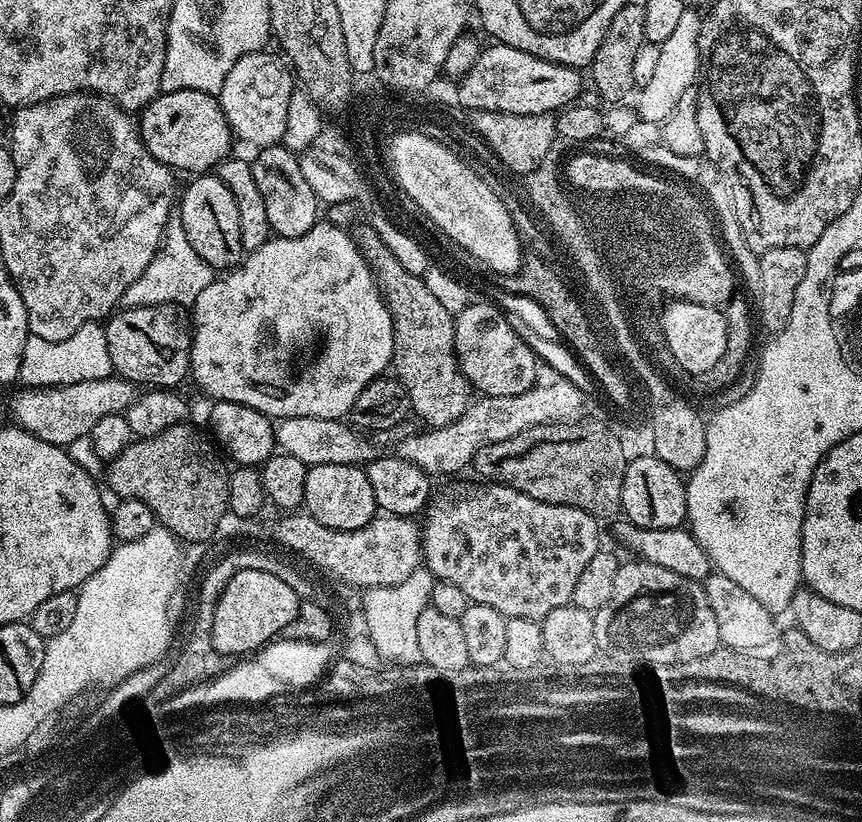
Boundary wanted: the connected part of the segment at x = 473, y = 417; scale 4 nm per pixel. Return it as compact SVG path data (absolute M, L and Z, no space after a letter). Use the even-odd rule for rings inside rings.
M561 379L558 383L560 384L540 382L535 388L522 394L481 395L469 403L468 409L456 421L406 437L394 448L395 455L414 462L414 466L427 472L429 477L436 478L439 472L456 472L464 467L467 469L479 448L485 448L494 442L506 442L514 438L514 434L522 434L522 430L530 430L542 424L571 424L579 421L580 411L586 400L585 393L580 392L568 380Z

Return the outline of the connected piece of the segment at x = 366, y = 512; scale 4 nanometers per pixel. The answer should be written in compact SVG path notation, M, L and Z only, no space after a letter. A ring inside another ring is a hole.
M313 464L306 474L306 490L304 491L303 507L323 526L334 531L352 532L363 528L378 516L374 490L370 490L370 478L363 467L355 464Z

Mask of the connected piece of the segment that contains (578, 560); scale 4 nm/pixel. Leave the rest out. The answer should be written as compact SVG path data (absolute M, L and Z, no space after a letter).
M480 482L480 485L462 484L458 488L452 488L449 492L442 493L440 497L438 496L427 505L426 511L422 516L420 551L422 553L423 567L431 572L436 580L445 580L461 588L462 594L466 594L466 598L471 603L481 604L482 606L494 606L494 610L498 610L503 616L508 618L530 618L531 620L542 622L546 618L546 614L550 614L550 610L558 610L558 606L572 603L574 585L578 583L582 569L590 562L590 558L594 558L594 554L601 551L602 548L602 544L600 544L601 525L596 517L590 515L590 513L571 508L570 506L538 502L518 490L508 488L505 484L494 484L491 482Z

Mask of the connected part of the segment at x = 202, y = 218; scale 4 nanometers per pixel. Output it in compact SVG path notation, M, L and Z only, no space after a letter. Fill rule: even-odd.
M200 174L189 180L192 181L189 182L188 189L185 192L183 189L178 196L178 215L185 238L213 270L231 270L237 267L246 253L242 246L242 234L238 234L238 202L234 202L234 194L230 194L230 190L216 174Z

